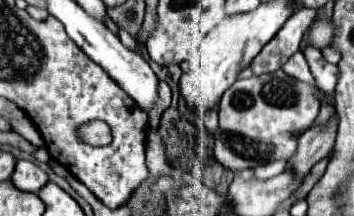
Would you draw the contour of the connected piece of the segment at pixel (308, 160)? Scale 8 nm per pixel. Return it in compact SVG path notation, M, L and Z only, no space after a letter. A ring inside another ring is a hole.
M334 116L332 120L328 120L322 126L308 128L298 138L298 152L288 162L288 168L294 170L298 176L306 176L310 172L310 168L318 160L326 158L332 152L334 140L336 140L336 132L338 132L338 116Z

